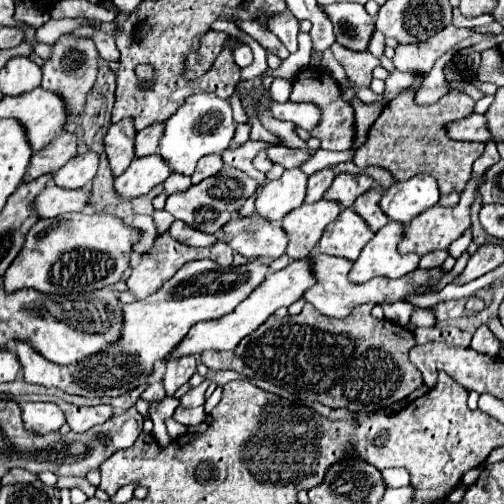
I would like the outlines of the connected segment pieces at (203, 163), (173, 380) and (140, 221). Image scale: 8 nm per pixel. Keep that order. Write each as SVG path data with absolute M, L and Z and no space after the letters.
M212 154L212 156L204 156L200 162L198 162L198 166L196 166L196 170L194 170L194 174L192 174L192 184L198 184L198 182L202 182L202 180L206 180L208 176L212 176L214 172L218 172L218 170L222 170L222 158L220 158L220 154Z
M182 356L182 358L168 360L166 372L164 372L164 378L162 378L166 394L172 396L182 384L186 384L190 380L194 370L196 370L196 358L194 356Z
M136 216L134 218L134 224L132 224L134 228L138 228L138 232L140 232L140 240L134 244L134 254L146 254L150 248L152 248L152 244L154 244L154 240L156 240L156 236L158 236L158 232L156 232L156 226L154 226L154 220L150 218L150 216Z

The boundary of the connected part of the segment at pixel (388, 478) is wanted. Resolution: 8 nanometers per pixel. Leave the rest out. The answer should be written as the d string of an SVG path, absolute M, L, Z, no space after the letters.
M388 468L382 472L382 480L386 488L400 488L400 486L408 486L408 472L404 468Z

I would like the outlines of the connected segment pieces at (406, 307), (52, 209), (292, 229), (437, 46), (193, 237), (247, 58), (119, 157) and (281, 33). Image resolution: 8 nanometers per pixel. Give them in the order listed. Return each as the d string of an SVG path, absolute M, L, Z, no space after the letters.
M392 302L392 304L380 304L384 310L384 316L400 326L404 326L410 320L410 314L414 312L414 306L408 302Z
M48 182L48 186L36 196L34 208L38 212L38 218L56 218L66 212L82 212L88 204L90 192L86 190L60 190L54 182Z
M318 200L314 204L302 204L300 208L292 210L282 220L282 228L288 236L286 254L294 260L310 256L324 228L340 212L342 212L342 206L336 206L336 202L328 202L328 200Z
M452 24L436 32L432 38L420 44L400 44L394 54L394 66L401 72L430 72L436 60L446 54L454 44L472 36L468 28L454 28Z
M176 220L168 232L172 234L172 238L176 238L178 242L184 242L186 246L212 246L218 242L218 238L214 234L204 234L200 230L192 230L192 228L184 226L184 222L180 222L180 220Z
M238 46L238 48L234 48L234 62L240 66L240 68L244 68L244 66L250 66L252 64L252 50L250 50L250 46Z
M124 120L118 124L112 124L104 136L104 150L110 162L110 170L114 176L120 176L130 162L134 160L132 154L132 142L134 142L136 130L132 126L132 120Z
M282 12L282 14L272 14L272 18L266 18L268 30L272 34L276 34L280 38L280 42L288 48L288 52L296 52L298 50L298 20L290 14L290 12Z

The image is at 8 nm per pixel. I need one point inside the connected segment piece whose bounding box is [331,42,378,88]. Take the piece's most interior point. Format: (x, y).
(358, 65)

